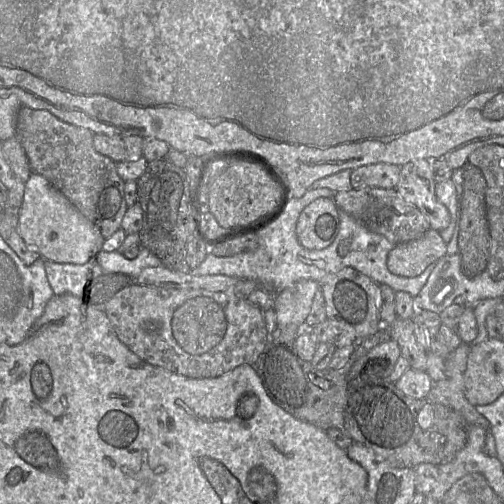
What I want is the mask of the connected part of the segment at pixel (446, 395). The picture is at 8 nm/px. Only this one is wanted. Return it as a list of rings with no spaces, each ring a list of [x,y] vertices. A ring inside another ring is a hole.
[[[462,342],[450,353],[445,360],[445,377],[433,384],[425,399],[453,409],[468,425],[477,425],[489,432],[489,421],[477,412],[464,394],[464,372],[470,348],[471,344]]]

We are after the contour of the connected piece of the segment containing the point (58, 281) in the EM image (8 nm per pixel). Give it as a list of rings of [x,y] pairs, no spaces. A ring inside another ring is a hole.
[[[91,258],[84,264],[45,261],[44,267],[53,294],[72,294],[80,298],[86,286],[104,274],[96,258]]]

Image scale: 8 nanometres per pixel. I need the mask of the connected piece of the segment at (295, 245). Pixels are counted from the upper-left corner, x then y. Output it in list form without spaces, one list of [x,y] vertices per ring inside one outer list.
[[[328,188],[309,189],[301,197],[291,197],[283,213],[258,235],[258,247],[231,257],[217,257],[210,252],[195,269],[184,267],[178,271],[189,271],[194,275],[225,275],[233,278],[245,278],[257,281],[261,288],[278,293],[298,281],[314,280],[321,282],[327,275],[345,267],[352,267],[371,278],[377,284],[386,284],[395,292],[404,291],[412,297],[419,294],[436,263],[430,264],[416,277],[402,277],[392,274],[387,268],[387,257],[395,244],[383,235],[374,233],[360,225],[352,216],[339,210],[340,230],[331,245],[322,250],[308,250],[298,241],[296,225],[300,213],[306,206],[318,198],[333,198],[334,192]]]

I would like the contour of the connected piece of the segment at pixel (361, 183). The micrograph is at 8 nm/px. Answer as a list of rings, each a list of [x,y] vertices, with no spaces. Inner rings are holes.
[[[378,163],[358,167],[351,171],[353,188],[379,187],[396,189],[400,176],[400,166]]]

